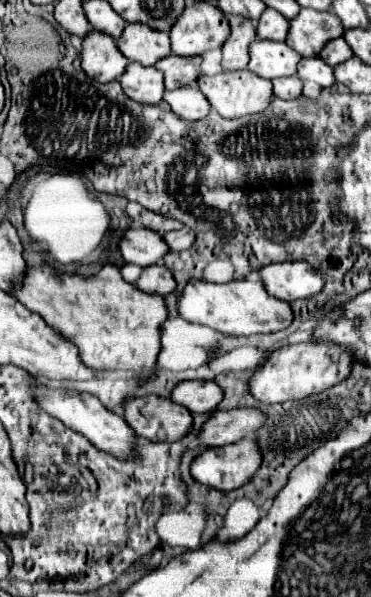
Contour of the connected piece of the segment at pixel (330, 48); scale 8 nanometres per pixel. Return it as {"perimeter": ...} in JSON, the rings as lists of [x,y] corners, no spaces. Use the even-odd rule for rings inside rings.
{"perimeter":[[[336,38],[336,40],[328,42],[328,46],[324,46],[320,56],[322,56],[322,60],[326,64],[338,66],[338,64],[346,62],[348,58],[352,58],[354,54],[352,54],[352,50],[350,50],[350,46],[348,46],[348,42],[344,38]]]}

